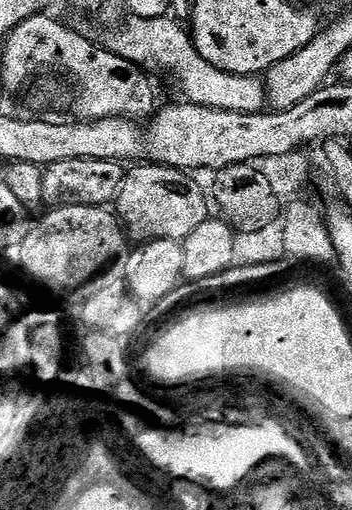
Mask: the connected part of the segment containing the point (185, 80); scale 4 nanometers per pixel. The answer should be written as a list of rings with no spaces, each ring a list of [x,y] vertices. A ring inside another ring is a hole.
[[[127,16],[120,30],[115,30],[105,39],[107,49],[117,56],[143,67],[148,72],[171,70],[171,74],[183,85],[182,97],[188,102],[229,112],[258,114],[268,105],[265,82],[262,77],[249,74],[230,74],[213,68],[201,52],[197,52],[195,41],[188,27],[171,16],[161,18],[136,18]]]

